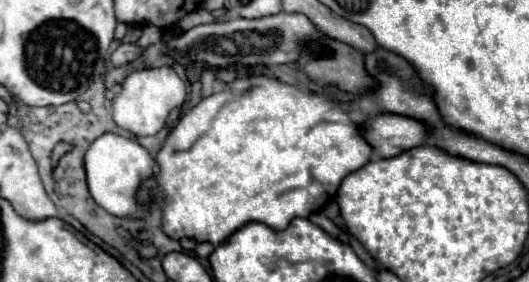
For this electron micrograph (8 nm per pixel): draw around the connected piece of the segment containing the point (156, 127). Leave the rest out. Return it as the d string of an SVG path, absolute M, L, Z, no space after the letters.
M163 66L163 68L137 70L125 78L121 94L115 96L113 118L115 118L117 126L131 130L137 136L153 136L163 128L169 112L175 106L181 106L185 102L186 96L186 86L183 84L183 80L175 74L173 68Z

